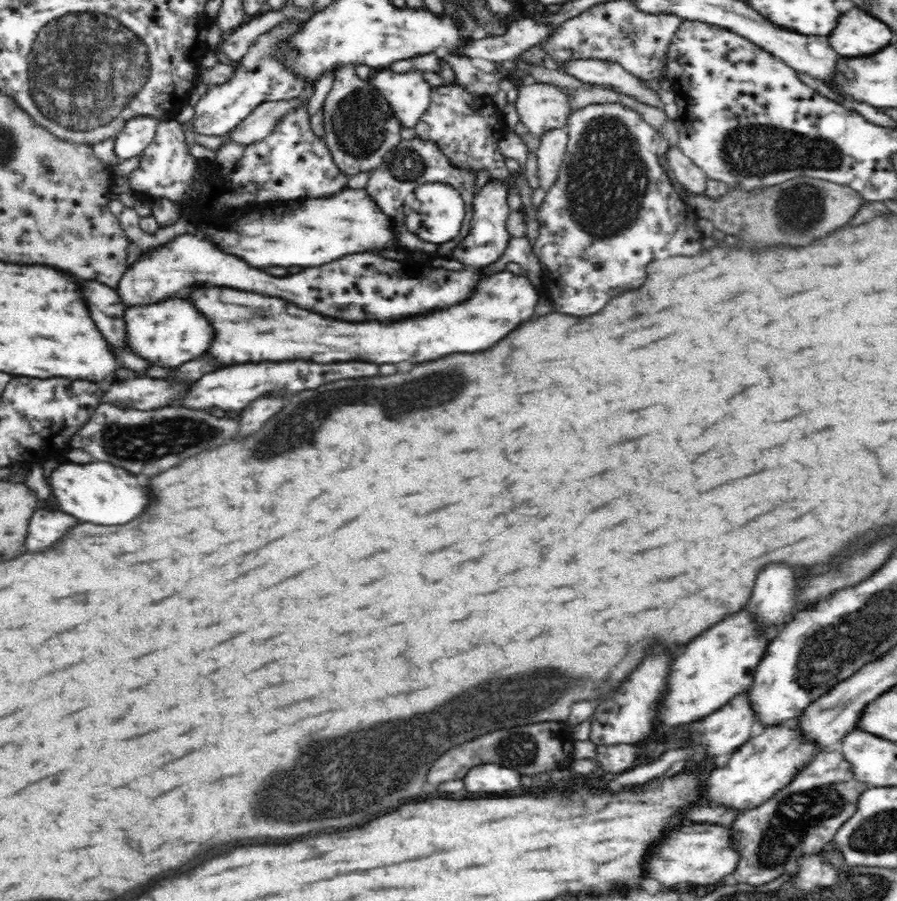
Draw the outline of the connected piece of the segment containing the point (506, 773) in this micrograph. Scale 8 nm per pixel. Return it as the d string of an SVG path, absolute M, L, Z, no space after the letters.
M480 763L472 766L463 778L465 792L476 792L480 796L504 797L518 790L520 774L513 768L496 763Z

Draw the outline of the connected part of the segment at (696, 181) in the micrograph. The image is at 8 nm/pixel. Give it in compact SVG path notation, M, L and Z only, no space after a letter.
M678 147L667 148L668 161L674 167L674 173L678 181L691 193L702 194L706 192L707 180L706 171L698 163L694 163L692 158L686 156Z

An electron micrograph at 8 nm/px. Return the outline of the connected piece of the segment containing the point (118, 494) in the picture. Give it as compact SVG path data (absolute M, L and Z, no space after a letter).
M68 456L66 462L54 466L43 476L50 496L58 500L60 511L72 515L76 520L90 520L94 524L118 524L130 520L138 508L142 508L142 486L136 482L127 470L109 462L72 461Z

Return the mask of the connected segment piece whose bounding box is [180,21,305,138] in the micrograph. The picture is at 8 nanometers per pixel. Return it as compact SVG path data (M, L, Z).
M282 22L279 26L272 28L270 32L262 34L256 39L256 42L250 46L250 50L243 56L238 63L238 72L236 76L226 84L220 86L209 86L207 93L202 96L198 103L193 106L194 114L190 117L190 126L184 126L180 123L181 128L188 128L188 134L194 136L224 136L228 134L231 128L234 128L260 101L272 100L279 98L290 98L300 94L305 84L295 78L291 72L286 71L282 65L278 65L275 60L269 56L269 48L278 37L283 37L289 33L300 22Z

